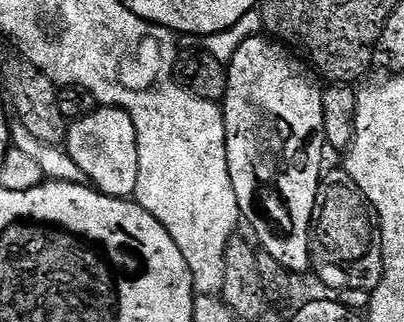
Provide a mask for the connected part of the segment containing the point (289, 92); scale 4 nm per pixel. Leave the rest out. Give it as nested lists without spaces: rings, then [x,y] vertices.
[[[259,34],[248,38],[236,50],[236,54],[231,58],[228,65],[230,77],[228,78],[228,90],[226,98],[221,105],[223,116],[226,118],[226,149],[228,150],[228,174],[232,174],[232,190],[236,190],[236,202],[243,221],[246,220],[254,227],[253,239],[260,245],[261,251],[267,252],[280,266],[284,266],[292,274],[298,272],[309,273],[312,268],[312,253],[310,241],[312,239],[312,225],[316,219],[316,209],[318,206],[318,189],[324,180],[322,172],[322,155],[328,152],[326,135],[324,134],[324,102],[322,94],[323,85],[316,79],[315,73],[291,49],[285,44],[265,35]]]

